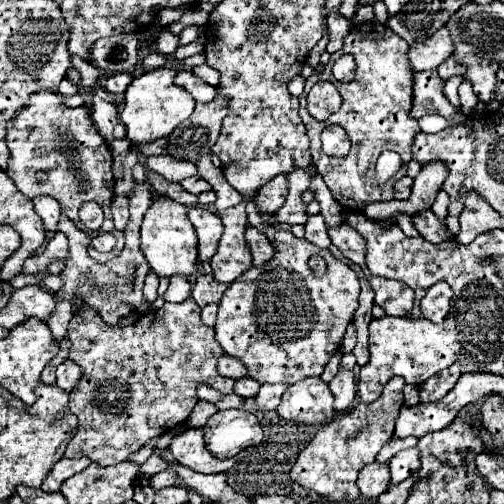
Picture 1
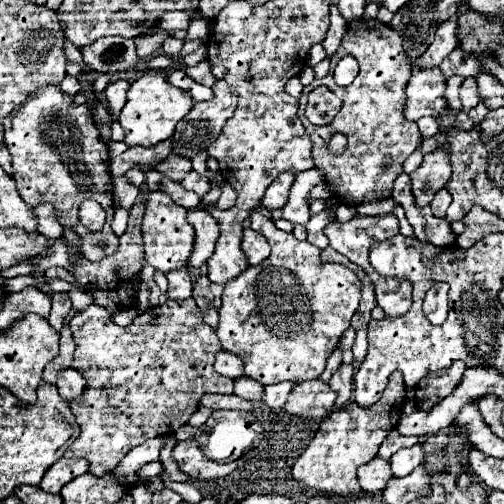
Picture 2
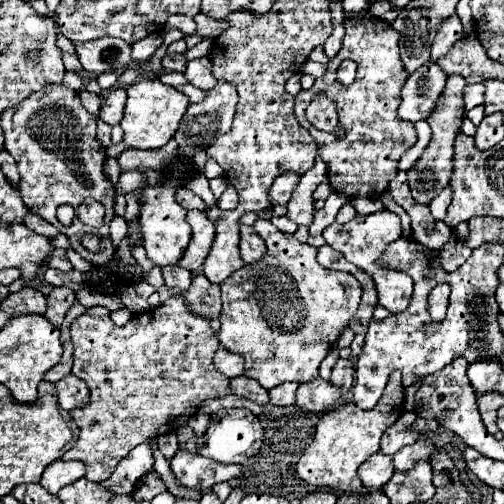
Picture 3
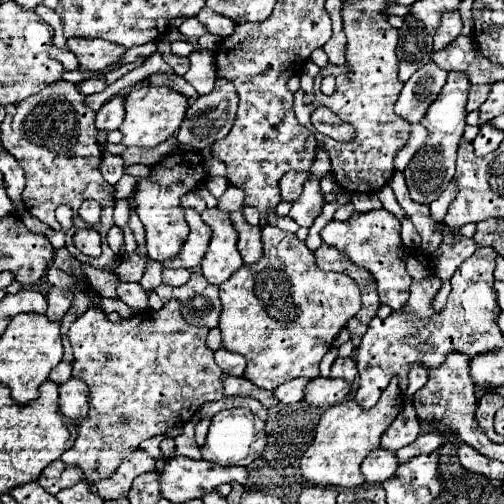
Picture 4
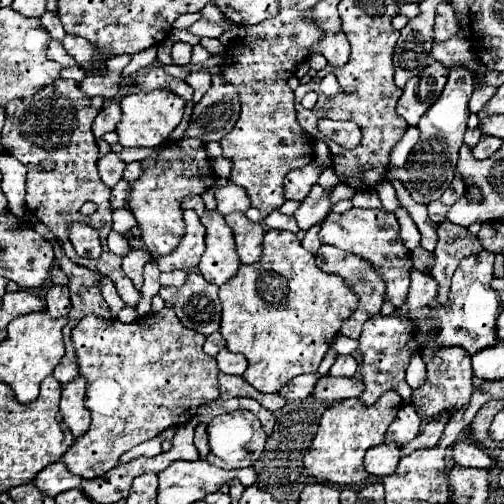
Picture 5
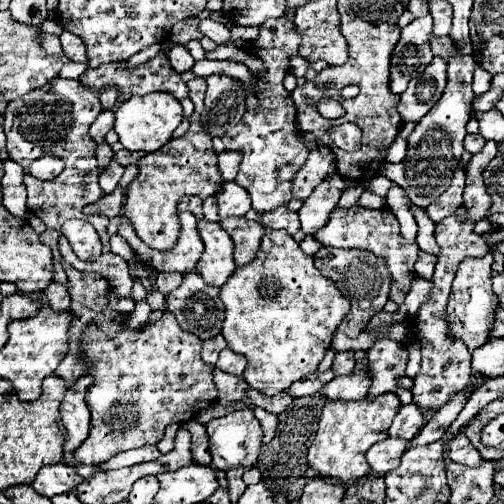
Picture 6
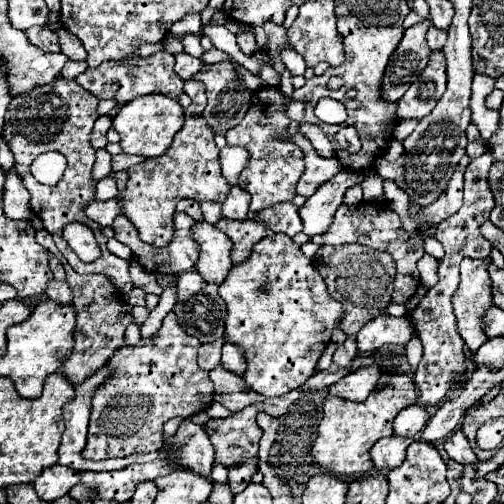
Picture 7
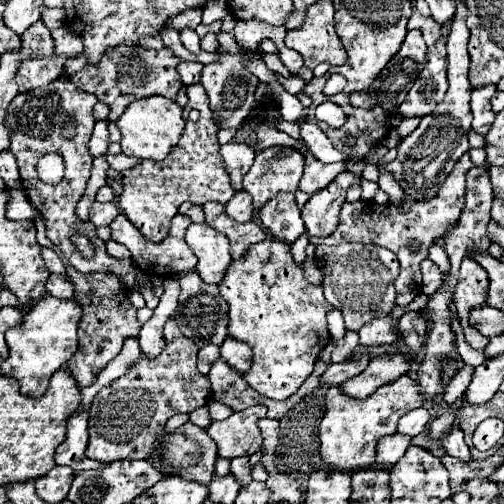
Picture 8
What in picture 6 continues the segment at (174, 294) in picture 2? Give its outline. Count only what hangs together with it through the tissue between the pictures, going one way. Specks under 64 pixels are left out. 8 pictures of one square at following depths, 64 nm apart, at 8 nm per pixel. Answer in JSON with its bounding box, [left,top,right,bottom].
[156,272,184,294]

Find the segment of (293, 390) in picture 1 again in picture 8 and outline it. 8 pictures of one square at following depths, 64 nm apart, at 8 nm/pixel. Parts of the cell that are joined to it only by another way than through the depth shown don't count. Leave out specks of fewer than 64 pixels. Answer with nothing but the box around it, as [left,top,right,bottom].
[340,352,410,400]

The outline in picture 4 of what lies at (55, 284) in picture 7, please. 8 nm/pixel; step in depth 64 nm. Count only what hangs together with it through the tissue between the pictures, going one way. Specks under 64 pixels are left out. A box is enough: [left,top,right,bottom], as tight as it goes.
[46,288,74,322]

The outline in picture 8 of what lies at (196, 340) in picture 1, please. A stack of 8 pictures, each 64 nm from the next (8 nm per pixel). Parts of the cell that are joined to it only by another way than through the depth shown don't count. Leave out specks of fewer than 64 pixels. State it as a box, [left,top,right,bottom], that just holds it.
[86,318,210,462]

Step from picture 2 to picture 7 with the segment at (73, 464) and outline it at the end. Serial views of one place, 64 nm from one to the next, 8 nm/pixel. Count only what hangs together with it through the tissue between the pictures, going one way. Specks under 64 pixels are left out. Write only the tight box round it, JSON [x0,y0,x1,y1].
[34,464,80,502]

